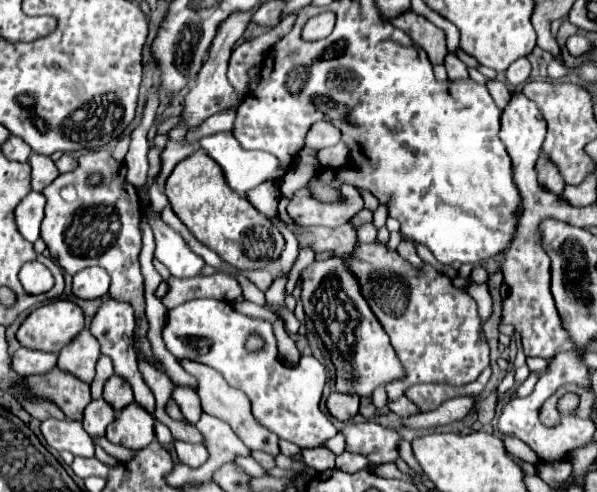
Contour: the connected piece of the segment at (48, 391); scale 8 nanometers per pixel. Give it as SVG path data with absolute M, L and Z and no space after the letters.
M52 368L50 372L40 376L26 376L24 380L26 388L18 388L18 396L22 396L22 392L34 392L34 396L42 400L54 402L66 414L68 420L82 422L82 412L92 400L90 384L62 372L60 368Z

